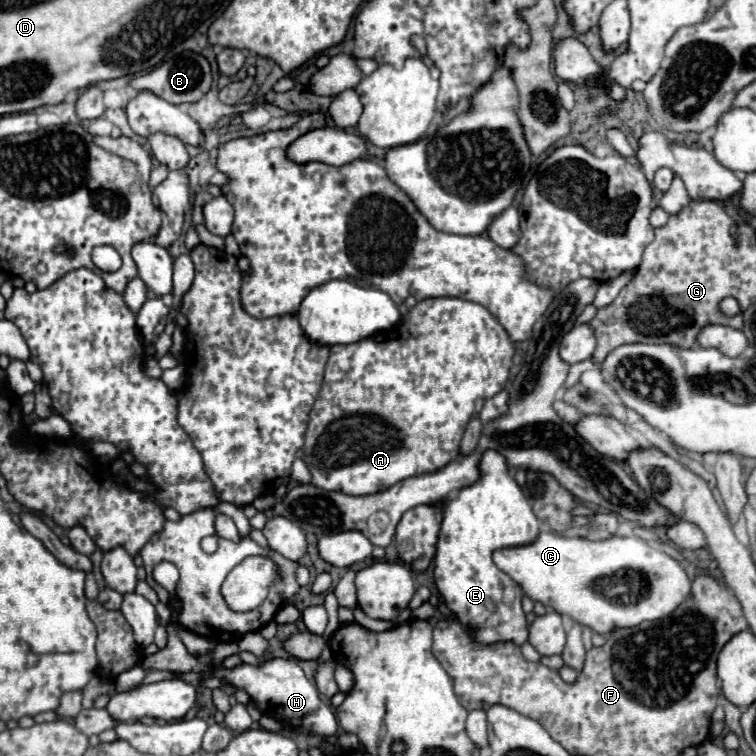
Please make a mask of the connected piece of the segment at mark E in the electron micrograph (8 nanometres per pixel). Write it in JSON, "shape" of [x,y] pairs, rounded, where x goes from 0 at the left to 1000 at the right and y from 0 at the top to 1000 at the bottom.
{"shape":[[[643,594],[632,620],[632,636],[611,644],[603,660],[587,671],[574,769],[590,800],[603,811],[606,821],[624,835],[624,843],[632,851],[648,853],[656,848],[680,848],[690,853],[698,845],[698,827],[688,798],[690,782],[653,747],[651,731],[664,724],[704,718],[714,705],[714,692],[675,626],[669,607],[659,597]]]}

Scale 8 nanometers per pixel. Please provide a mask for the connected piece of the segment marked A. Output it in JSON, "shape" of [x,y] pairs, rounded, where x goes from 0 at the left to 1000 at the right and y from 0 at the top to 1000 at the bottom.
{"shape":[[[601,393],[561,396],[540,411],[540,417],[532,422],[532,433],[524,433],[521,446],[524,448],[511,448],[505,454],[500,454],[495,448],[479,448],[479,451],[463,454],[463,456],[439,456],[437,475],[434,475],[431,493],[429,493],[429,507],[426,507],[423,522],[413,538],[413,549],[410,549],[407,570],[405,570],[405,586],[402,586],[402,612],[407,615],[407,620],[413,626],[413,639],[418,644],[431,647],[431,649],[452,649],[458,655],[489,655],[489,652],[508,649],[532,634],[558,628],[558,626],[574,626],[574,623],[590,618],[595,610],[601,610],[606,604],[606,589],[608,589],[608,581],[614,575],[614,567],[616,567],[622,552],[632,552],[640,530],[653,525],[656,520],[661,520],[675,499],[680,454],[675,451],[669,435],[661,430],[659,419],[653,419],[643,406],[638,406],[632,401],[601,396]]]}

